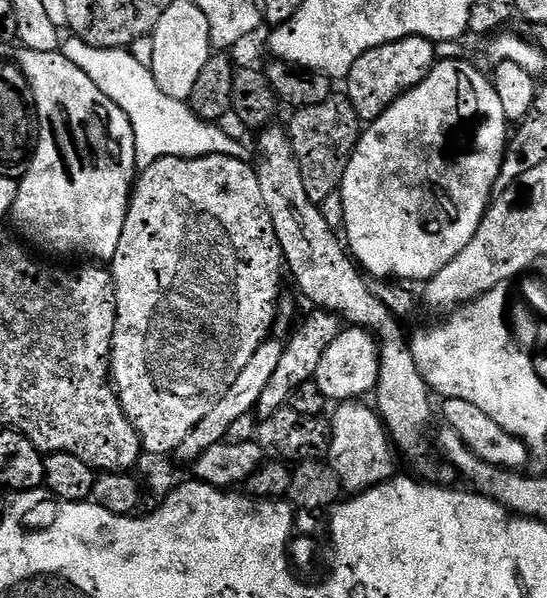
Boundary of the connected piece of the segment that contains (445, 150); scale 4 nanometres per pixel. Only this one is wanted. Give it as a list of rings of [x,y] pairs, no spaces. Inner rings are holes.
[[[442,60],[428,72],[428,76],[416,88],[412,88],[404,96],[400,96],[382,115],[363,129],[356,148],[352,152],[352,160],[348,164],[348,172],[344,172],[342,181],[342,198],[344,204],[344,242],[355,262],[371,279],[374,280],[401,280],[403,283],[419,282],[425,284],[437,276],[476,236],[476,228],[480,228],[486,208],[492,201],[495,193],[494,185],[498,174],[502,170],[502,160],[506,157],[508,141],[508,121],[500,104],[493,81],[486,78],[467,60]]]

